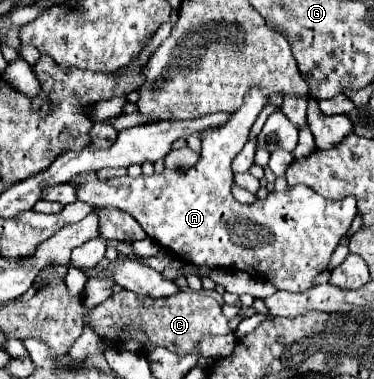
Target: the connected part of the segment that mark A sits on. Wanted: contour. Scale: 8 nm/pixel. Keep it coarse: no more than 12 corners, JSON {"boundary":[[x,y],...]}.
{"boundary":[[248,89],[200,161],[76,185],[186,263],[306,291],[358,213],[306,185],[242,205]]}

